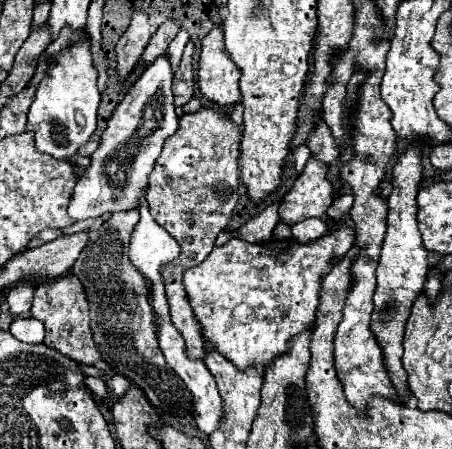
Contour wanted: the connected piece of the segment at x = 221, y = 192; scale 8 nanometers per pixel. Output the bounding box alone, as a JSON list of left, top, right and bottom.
[146,106,242,358]

